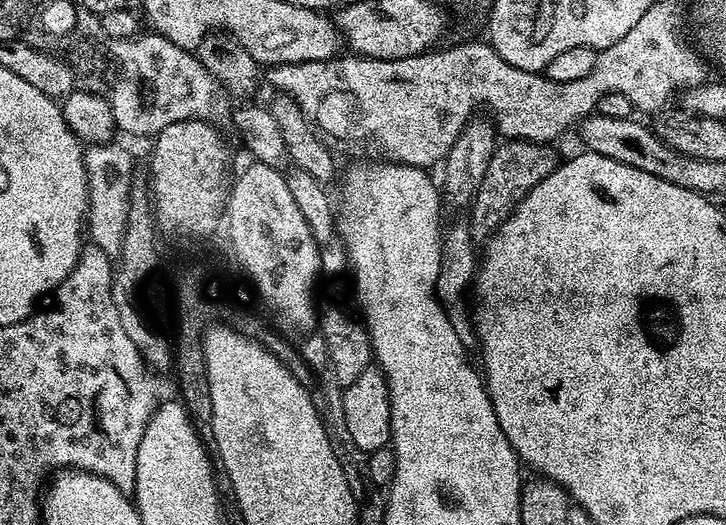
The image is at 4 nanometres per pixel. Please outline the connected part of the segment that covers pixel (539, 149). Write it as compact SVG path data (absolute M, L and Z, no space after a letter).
M505 139L497 147L470 204L470 211L472 210L470 236L473 241L487 242L520 205L520 200L526 198L526 194L530 194L530 190L534 190L534 186L538 186L542 178L546 178L554 171L558 166L554 149L555 147L538 142L509 139Z

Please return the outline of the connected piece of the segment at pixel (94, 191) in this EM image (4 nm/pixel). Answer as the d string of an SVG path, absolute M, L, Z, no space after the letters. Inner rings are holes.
M117 142L89 143L84 150L84 165L88 175L88 215L86 232L91 243L110 258L119 257L122 238L128 221L132 173L132 156Z

